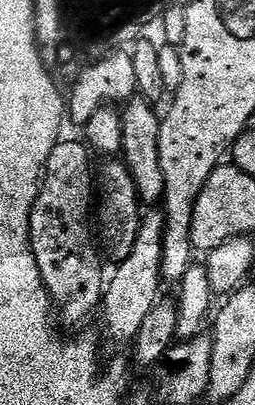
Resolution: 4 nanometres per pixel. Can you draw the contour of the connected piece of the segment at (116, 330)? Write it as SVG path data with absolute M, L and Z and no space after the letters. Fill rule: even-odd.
M145 213L140 219L138 240L131 249L130 256L116 267L116 275L111 275L102 299L102 315L108 334L116 342L131 344L138 336L138 328L146 321L146 316L155 308L161 297L162 248L164 247L164 215Z

